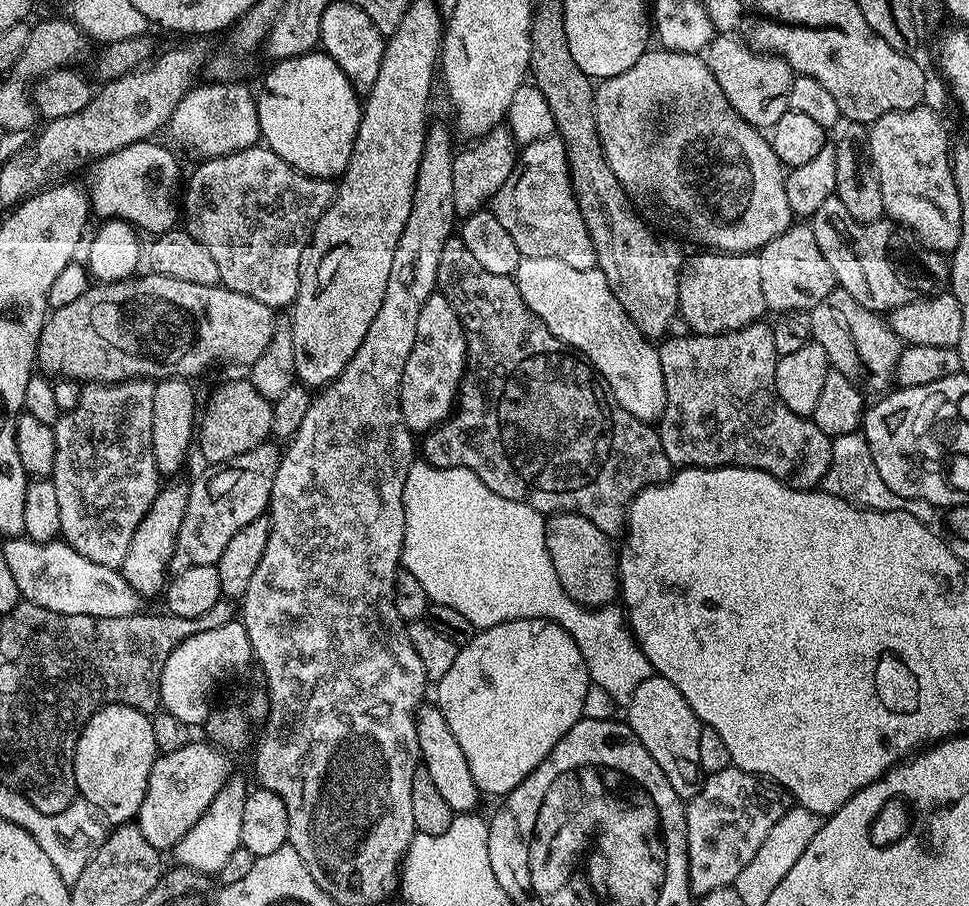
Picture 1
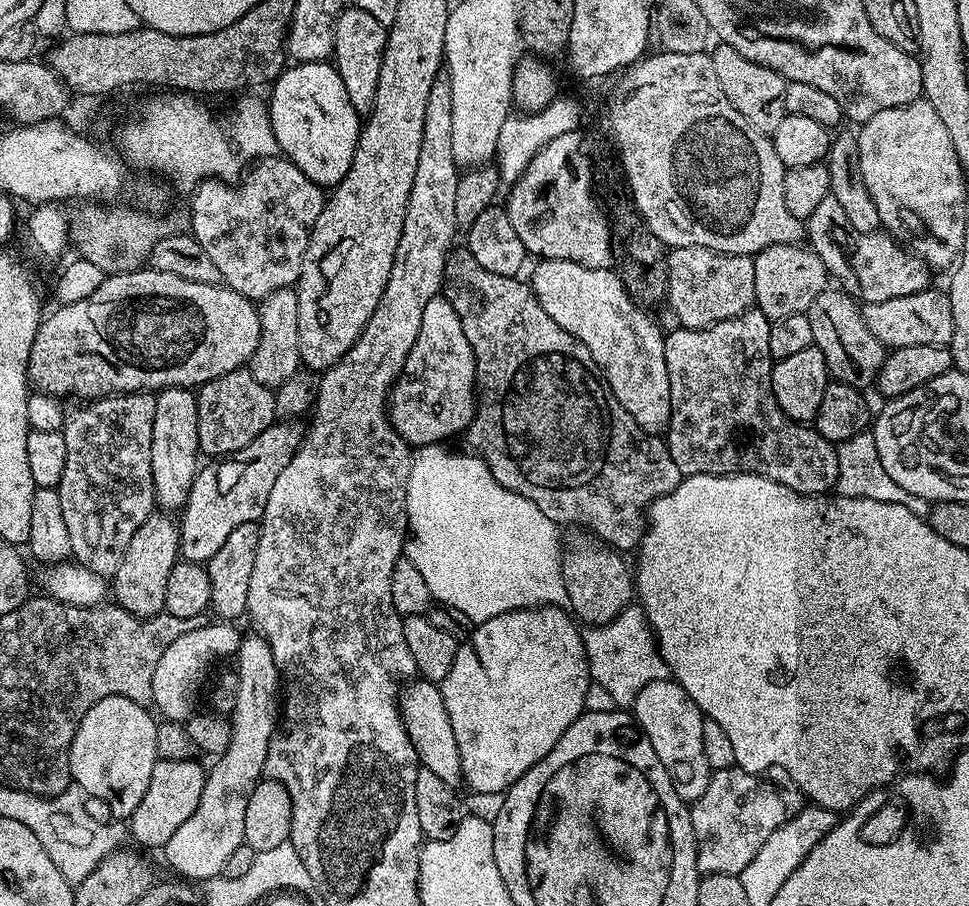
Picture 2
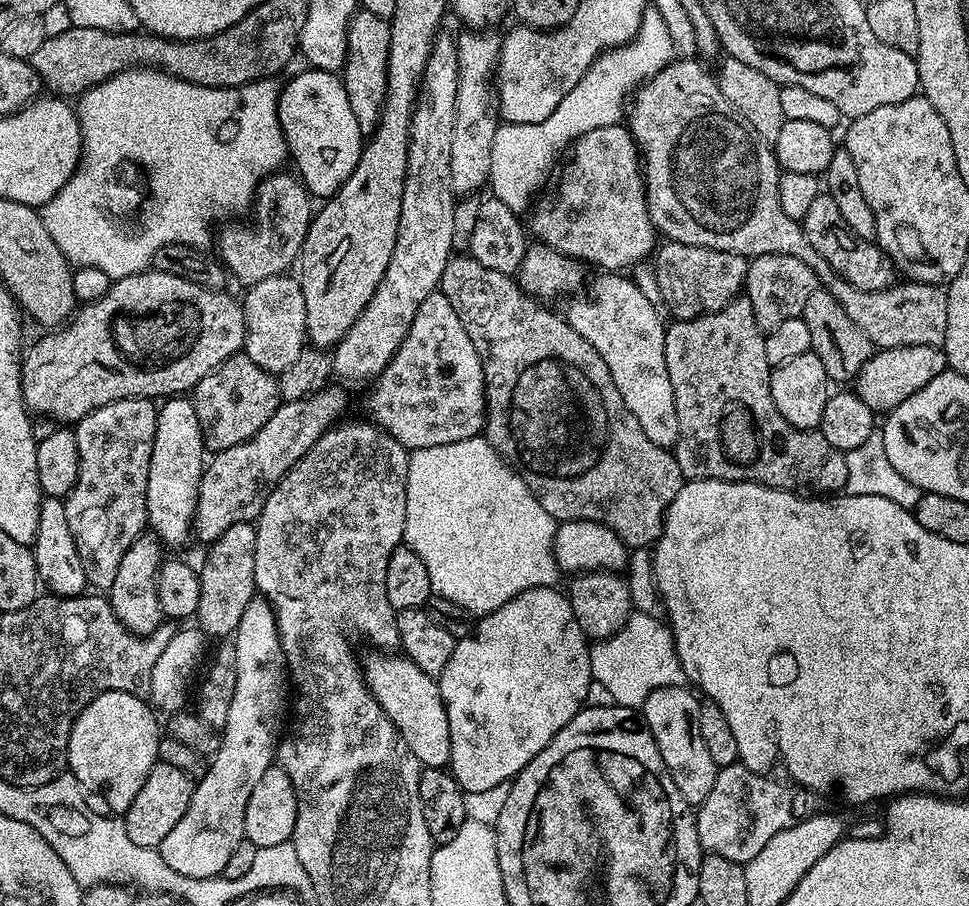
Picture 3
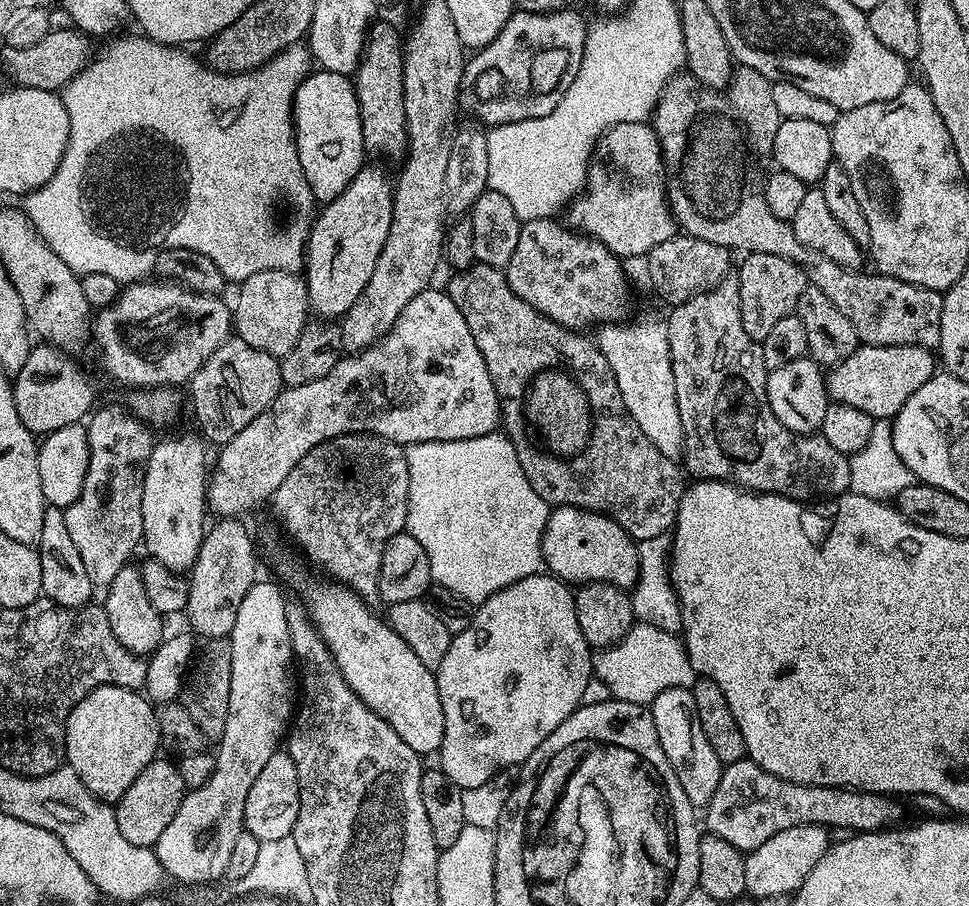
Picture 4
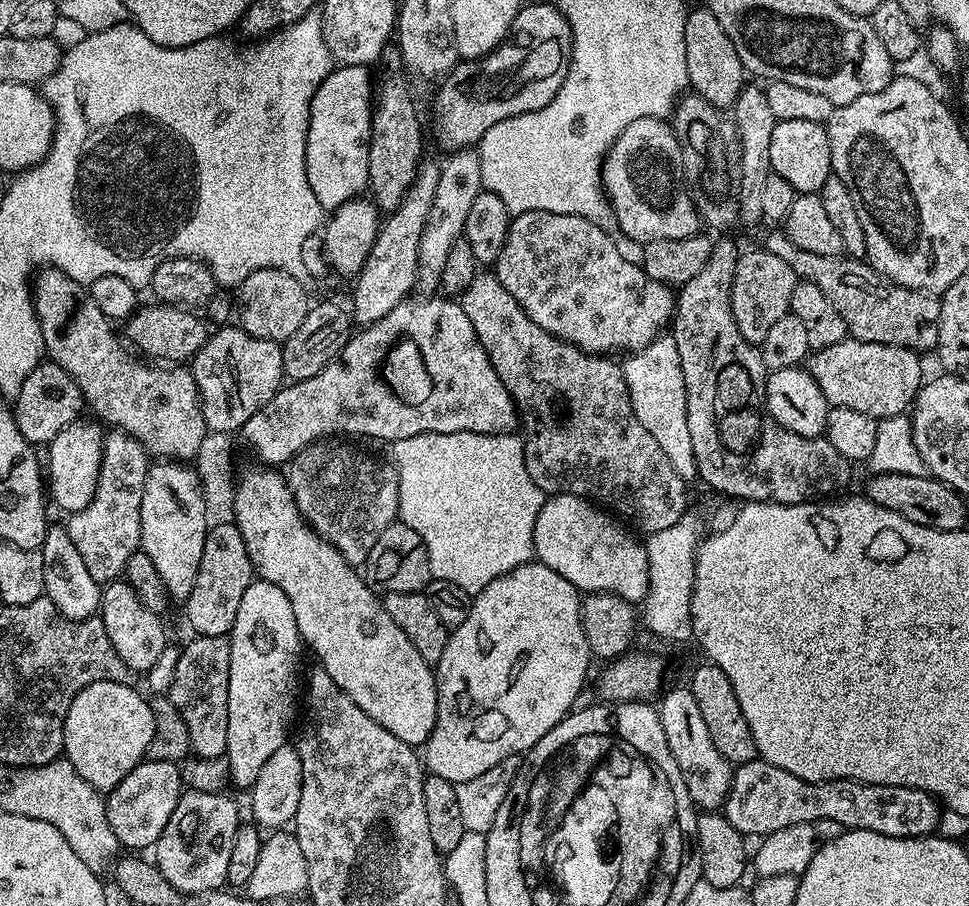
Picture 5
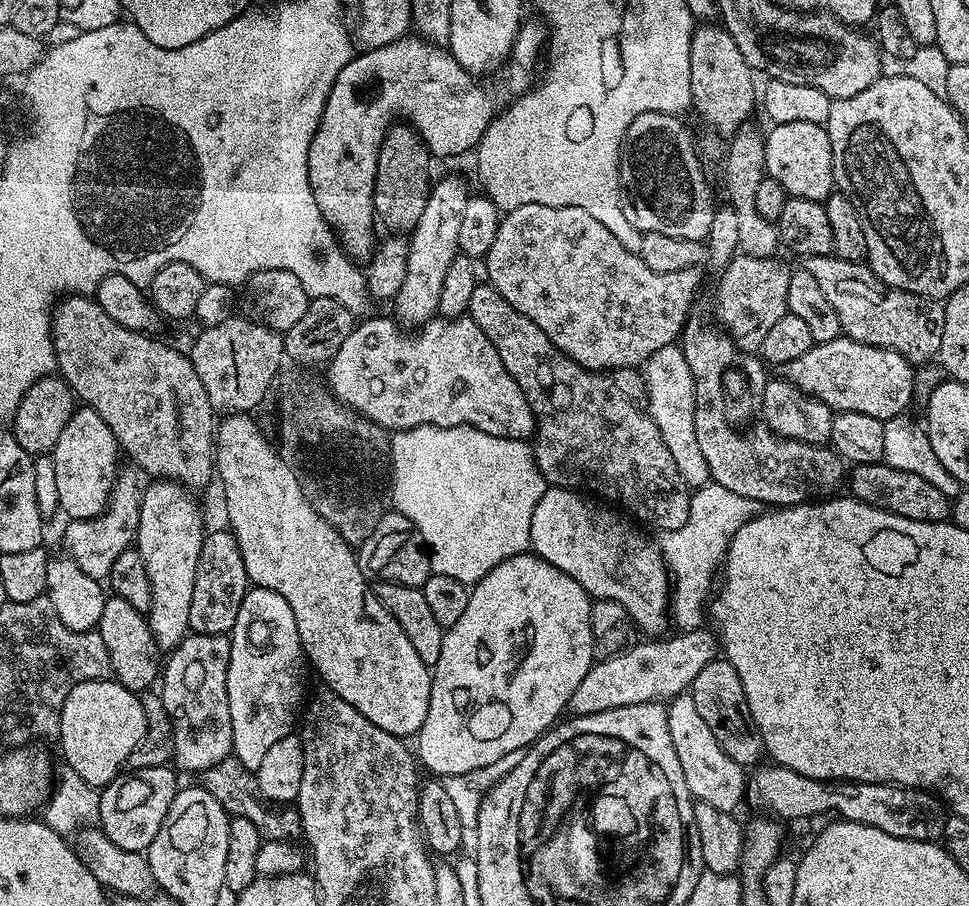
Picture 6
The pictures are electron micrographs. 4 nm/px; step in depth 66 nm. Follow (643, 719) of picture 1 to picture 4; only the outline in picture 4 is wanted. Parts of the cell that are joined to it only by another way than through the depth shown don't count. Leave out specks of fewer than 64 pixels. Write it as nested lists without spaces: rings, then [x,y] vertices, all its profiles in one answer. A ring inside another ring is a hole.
[[[686,688],[662,690],[662,694],[652,700],[650,711],[654,730],[658,730],[658,742],[662,742],[662,754],[666,754],[682,790],[686,790],[686,798],[690,798],[693,808],[707,809],[710,798],[714,798],[714,790],[718,790],[724,769],[710,742],[706,742],[706,730],[702,730],[698,706],[694,706],[694,694]]]

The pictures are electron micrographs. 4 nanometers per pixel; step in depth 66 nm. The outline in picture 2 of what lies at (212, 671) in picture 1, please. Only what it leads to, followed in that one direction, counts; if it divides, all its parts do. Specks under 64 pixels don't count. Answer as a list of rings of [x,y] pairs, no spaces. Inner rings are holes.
[[[210,622],[197,632],[182,634],[178,642],[170,642],[166,654],[158,661],[158,670],[154,674],[154,698],[152,699],[155,711],[164,712],[162,714],[164,720],[177,722],[188,720],[190,713],[196,708],[194,707],[196,688],[192,685],[192,679],[202,675],[219,656],[235,657],[236,651],[240,649],[238,639],[242,634],[236,627],[237,625],[232,622]]]

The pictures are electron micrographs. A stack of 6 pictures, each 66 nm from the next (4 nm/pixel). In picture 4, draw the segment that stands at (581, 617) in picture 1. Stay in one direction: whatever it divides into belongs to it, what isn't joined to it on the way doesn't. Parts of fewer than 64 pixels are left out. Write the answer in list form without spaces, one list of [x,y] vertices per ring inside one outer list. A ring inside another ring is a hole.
[[[494,431],[488,436],[466,438],[465,440],[427,440],[426,442],[407,445],[404,457],[410,470],[406,530],[411,536],[418,538],[418,542],[422,542],[422,550],[426,550],[426,558],[430,558],[430,574],[439,587],[458,594],[458,598],[462,598],[470,606],[478,606],[486,598],[490,598],[493,592],[502,590],[527,576],[535,576],[545,567],[540,543],[542,542],[544,527],[548,521],[550,506],[538,494],[538,490],[534,490],[534,486],[530,486],[530,482],[518,462],[518,454],[507,435]],[[639,622],[633,623],[632,629],[614,646],[601,648],[593,655],[592,675],[608,687],[607,695],[611,699],[645,706],[651,705],[662,690],[691,689],[698,679],[683,639],[677,633]]]

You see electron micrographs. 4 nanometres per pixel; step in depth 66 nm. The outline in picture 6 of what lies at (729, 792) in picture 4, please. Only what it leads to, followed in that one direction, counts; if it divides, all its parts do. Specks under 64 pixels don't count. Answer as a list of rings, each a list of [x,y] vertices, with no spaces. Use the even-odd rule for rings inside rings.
[[[757,767],[753,771],[757,772],[747,777],[746,804],[752,808],[769,808],[777,812],[772,814],[781,821],[808,820],[811,816],[824,816],[827,812],[833,812],[833,817],[874,826],[882,830],[882,834],[894,834],[894,838],[931,844],[945,839],[949,813],[940,797],[924,788],[903,788],[900,784],[859,784],[856,780],[825,782],[798,774],[789,768],[764,767]]]

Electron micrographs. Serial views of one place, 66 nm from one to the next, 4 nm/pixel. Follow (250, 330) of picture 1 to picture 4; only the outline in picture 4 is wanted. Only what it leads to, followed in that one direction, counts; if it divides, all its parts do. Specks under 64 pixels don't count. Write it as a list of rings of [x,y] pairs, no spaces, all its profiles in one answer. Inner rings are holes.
[[[133,282],[121,291],[109,308],[100,308],[94,316],[94,344],[100,347],[104,368],[129,389],[184,386],[192,375],[233,335],[233,309],[223,304],[220,296],[191,292],[171,282]],[[40,342],[37,345],[29,351],[26,362],[14,374],[12,393],[22,426],[43,438],[49,432],[62,430],[62,426],[81,423],[93,411],[92,399],[96,392],[87,374],[72,361],[75,359],[71,355],[53,348],[51,344]]]

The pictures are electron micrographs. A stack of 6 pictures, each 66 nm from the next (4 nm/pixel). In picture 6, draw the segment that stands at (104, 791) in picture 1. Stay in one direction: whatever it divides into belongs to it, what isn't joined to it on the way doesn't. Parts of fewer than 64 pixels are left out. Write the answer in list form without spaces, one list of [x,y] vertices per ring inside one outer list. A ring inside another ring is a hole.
[[[115,679],[78,682],[78,686],[74,686],[70,694],[66,694],[58,737],[60,748],[64,751],[63,763],[70,770],[74,770],[74,774],[78,774],[78,778],[82,778],[91,788],[103,789],[104,785],[119,776],[130,752],[142,742],[145,734],[146,717],[143,714],[139,695],[130,691],[126,686],[116,683]]]

